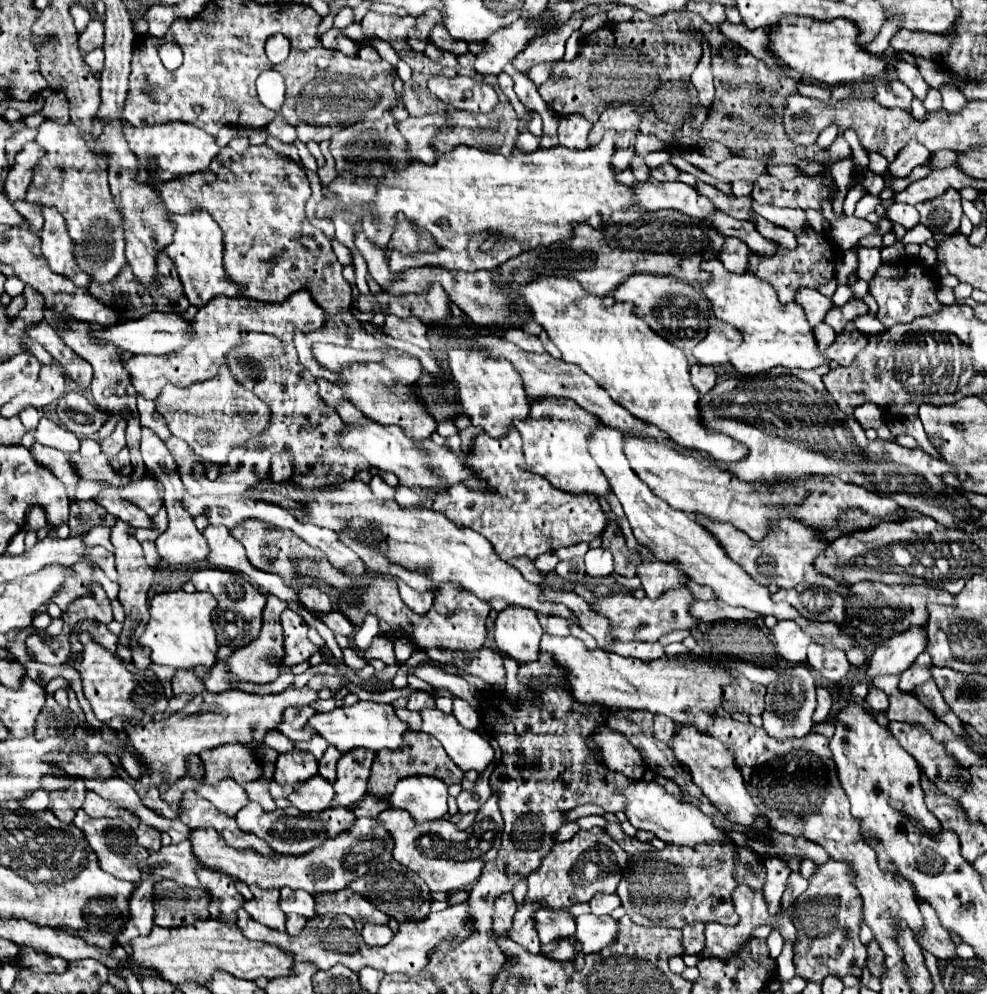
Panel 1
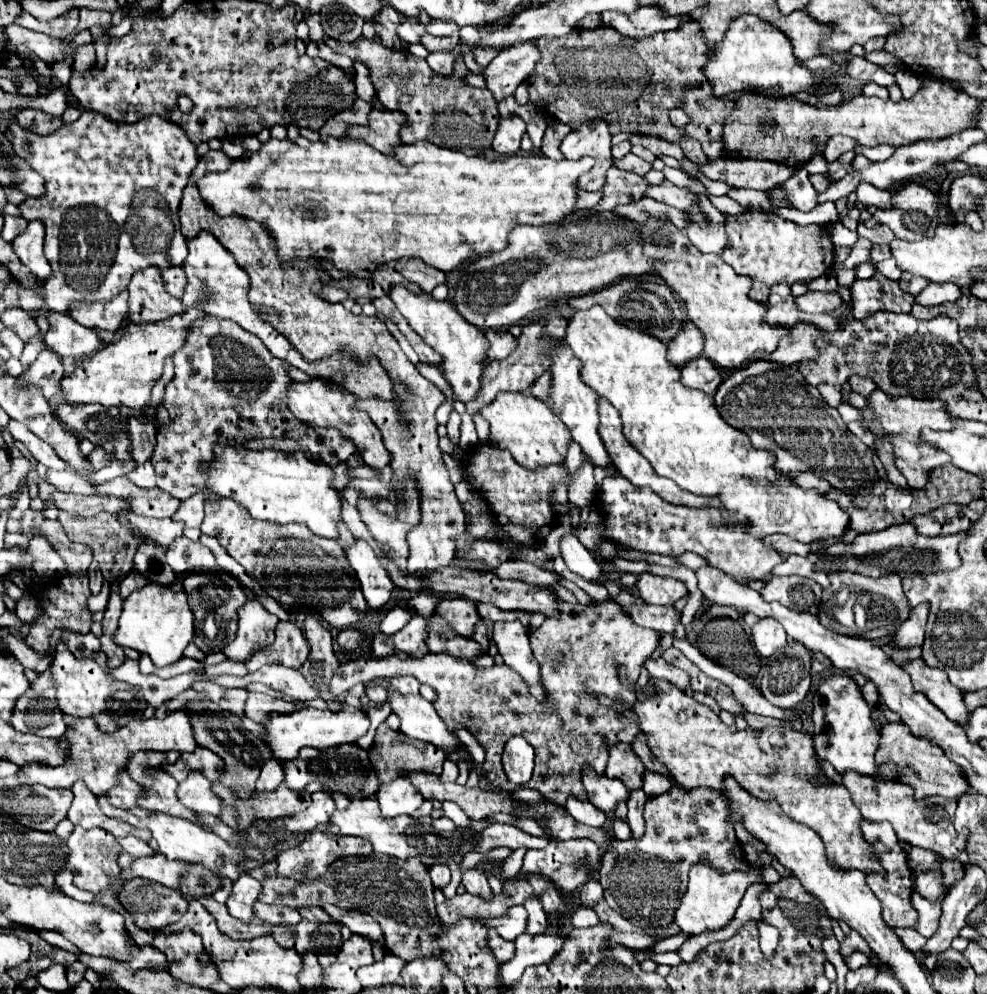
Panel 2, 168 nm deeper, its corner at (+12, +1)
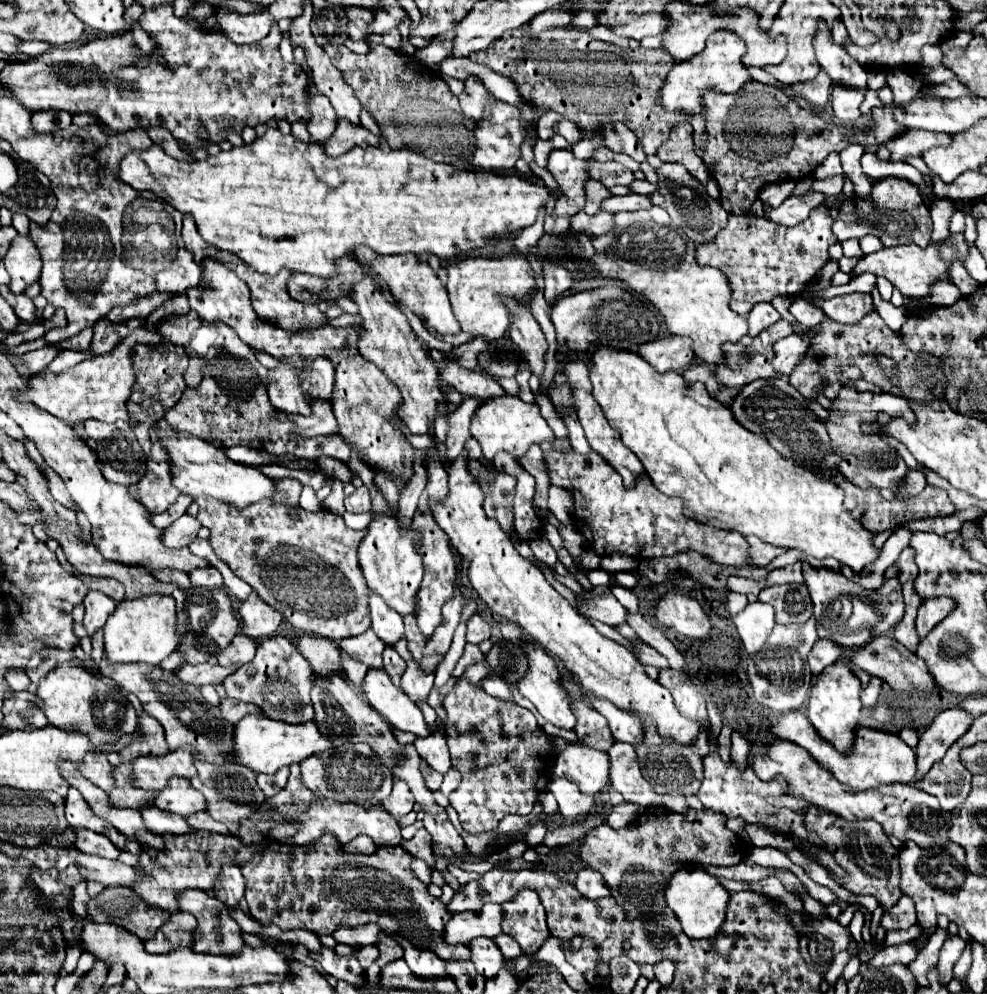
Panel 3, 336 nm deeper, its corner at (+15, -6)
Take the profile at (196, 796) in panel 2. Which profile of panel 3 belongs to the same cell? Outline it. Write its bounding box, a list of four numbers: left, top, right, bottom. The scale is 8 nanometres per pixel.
[154,777,204,815]

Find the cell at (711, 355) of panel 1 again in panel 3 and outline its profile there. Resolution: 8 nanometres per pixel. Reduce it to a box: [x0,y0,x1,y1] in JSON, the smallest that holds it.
[638,335,694,373]

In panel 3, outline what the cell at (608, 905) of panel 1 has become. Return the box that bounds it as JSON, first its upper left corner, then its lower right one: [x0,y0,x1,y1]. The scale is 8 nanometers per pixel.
[574,869,610,899]

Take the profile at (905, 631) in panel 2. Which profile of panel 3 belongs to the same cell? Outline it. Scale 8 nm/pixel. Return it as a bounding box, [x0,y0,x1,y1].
[916,597,954,639]

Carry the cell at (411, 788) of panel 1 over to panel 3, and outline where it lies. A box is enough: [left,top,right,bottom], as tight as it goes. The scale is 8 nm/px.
[382,781,414,819]

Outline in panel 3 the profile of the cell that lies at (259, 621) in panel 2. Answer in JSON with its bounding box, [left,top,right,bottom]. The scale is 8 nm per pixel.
[238,593,282,641]

